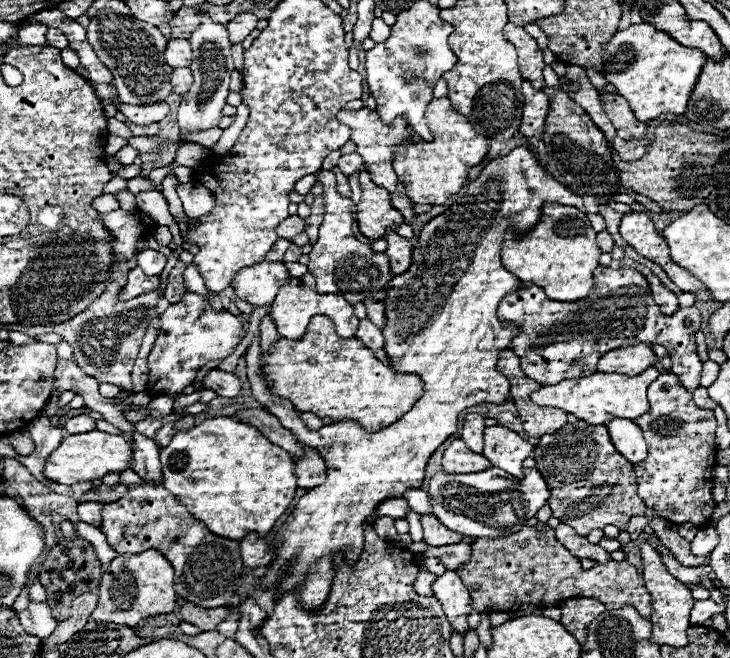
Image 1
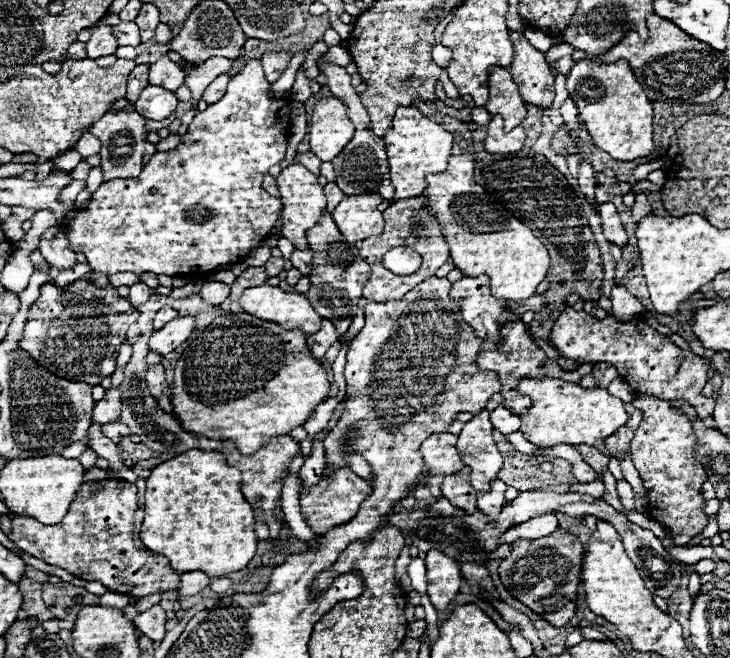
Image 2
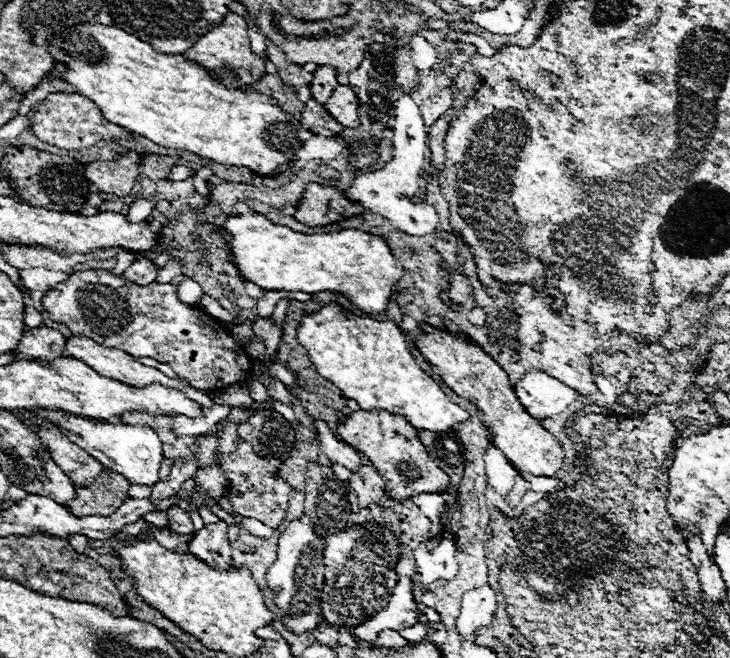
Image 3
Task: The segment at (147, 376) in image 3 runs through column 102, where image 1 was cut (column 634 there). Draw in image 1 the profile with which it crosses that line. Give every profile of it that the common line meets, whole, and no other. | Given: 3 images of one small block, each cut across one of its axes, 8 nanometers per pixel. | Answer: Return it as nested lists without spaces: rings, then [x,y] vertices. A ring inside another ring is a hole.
[[[636,344],[628,348],[618,348],[604,354],[598,362],[598,372],[616,372],[626,376],[636,376],[646,370],[646,366],[656,366],[656,354],[648,344]]]

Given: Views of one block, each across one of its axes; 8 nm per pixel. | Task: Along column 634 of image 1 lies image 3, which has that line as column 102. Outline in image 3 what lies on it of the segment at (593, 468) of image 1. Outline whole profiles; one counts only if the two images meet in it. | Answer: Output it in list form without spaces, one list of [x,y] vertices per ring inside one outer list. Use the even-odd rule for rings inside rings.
[[[106,470],[98,482],[78,490],[78,498],[70,504],[74,516],[110,516],[126,498],[130,482],[118,478],[114,470]]]

